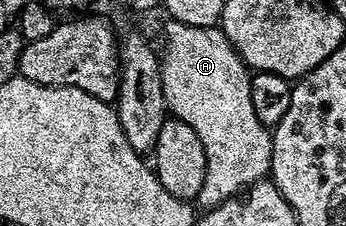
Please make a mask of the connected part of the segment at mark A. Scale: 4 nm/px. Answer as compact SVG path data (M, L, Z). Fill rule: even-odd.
M172 20L166 21L165 26L165 51L160 51L161 59L161 79L163 80L163 96L168 113L174 118L183 120L183 124L189 125L196 134L199 135L199 141L203 144L203 152L207 156L207 176L203 176L203 188L199 188L199 196L195 200L196 205L201 208L212 208L219 203L225 202L228 198L236 198L242 192L254 186L256 182L262 181L269 174L269 165L271 164L271 152L273 151L273 135L270 127L263 125L259 116L255 116L255 107L251 105L251 71L246 66L244 60L237 55L237 50L227 40L225 33L221 31L220 25L215 26L192 26Z

